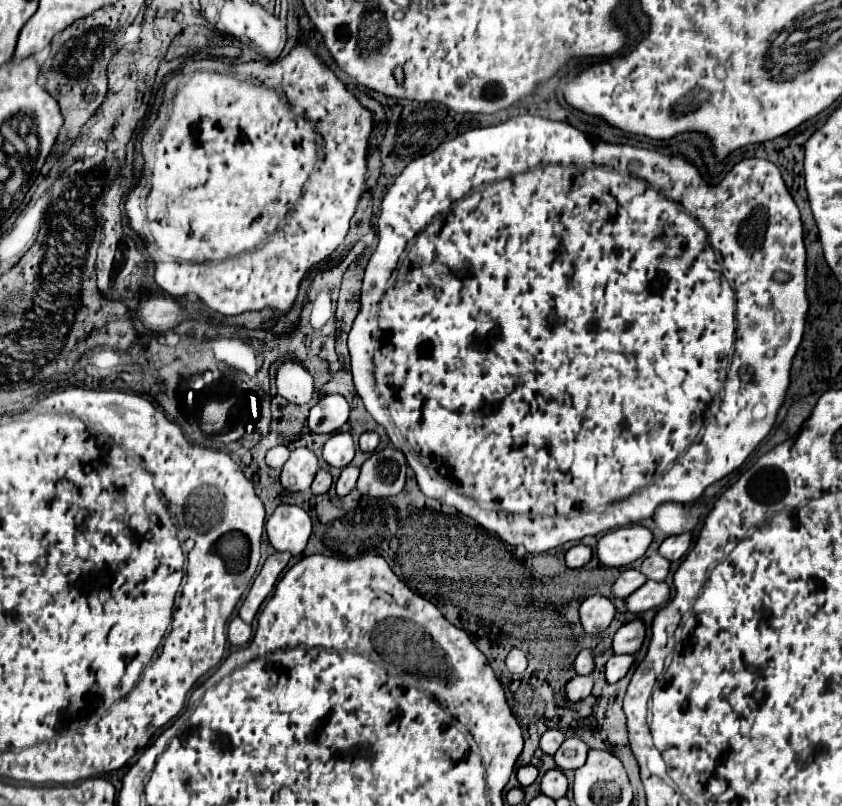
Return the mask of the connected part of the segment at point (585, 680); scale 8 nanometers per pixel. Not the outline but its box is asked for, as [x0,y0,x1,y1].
[566,675,594,701]

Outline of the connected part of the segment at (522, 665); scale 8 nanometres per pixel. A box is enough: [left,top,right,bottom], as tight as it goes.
[506,651,528,673]

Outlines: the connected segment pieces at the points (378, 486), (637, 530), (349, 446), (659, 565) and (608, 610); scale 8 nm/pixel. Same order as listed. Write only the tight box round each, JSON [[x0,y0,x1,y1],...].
[[356,447,406,497],[598,525,652,567],[322,431,356,469],[640,553,670,581],[580,595,616,633]]

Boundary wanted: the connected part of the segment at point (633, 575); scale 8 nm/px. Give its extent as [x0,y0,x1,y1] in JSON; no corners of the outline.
[614,569,648,599]

